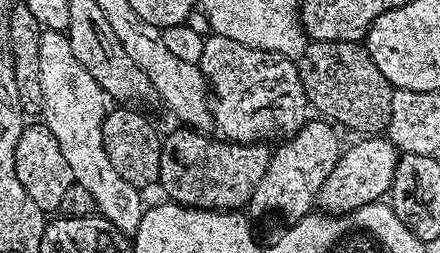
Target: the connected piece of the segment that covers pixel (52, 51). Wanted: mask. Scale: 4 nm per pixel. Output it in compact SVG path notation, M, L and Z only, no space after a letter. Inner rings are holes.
M43 30L40 36L40 118L47 128L56 136L56 144L60 144L60 152L64 160L68 160L68 168L72 168L75 183L88 188L89 195L95 200L96 211L115 226L124 236L132 236L140 228L140 220L144 213L142 206L143 191L139 187L128 184L116 168L112 168L112 160L108 160L108 152L104 152L104 120L108 113L106 93L88 76L88 68L72 56L72 44L61 30Z

